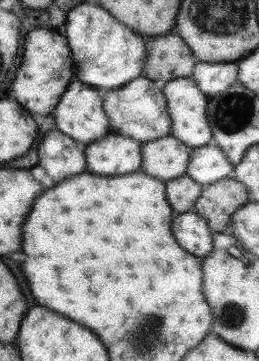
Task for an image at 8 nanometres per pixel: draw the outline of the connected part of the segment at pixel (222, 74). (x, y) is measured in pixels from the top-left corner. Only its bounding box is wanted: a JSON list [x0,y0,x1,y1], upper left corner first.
[190,61,237,97]

